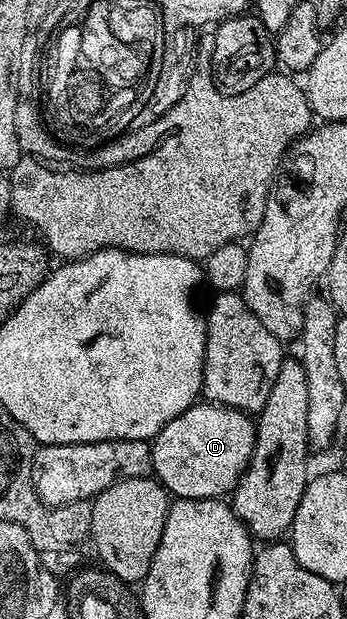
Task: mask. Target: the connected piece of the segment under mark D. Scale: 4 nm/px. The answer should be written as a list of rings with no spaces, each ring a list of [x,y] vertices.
[[[199,401],[195,403],[193,407],[189,407],[184,413],[180,413],[180,417],[168,421],[168,425],[164,425],[164,429],[160,429],[160,433],[154,436],[150,449],[150,466],[158,482],[166,488],[171,496],[180,499],[216,499],[219,497],[226,497],[233,492],[234,486],[238,483],[238,478],[246,472],[246,466],[252,457],[252,449],[254,448],[255,441],[256,423],[247,412],[237,411],[231,407],[221,407],[218,403]]]

